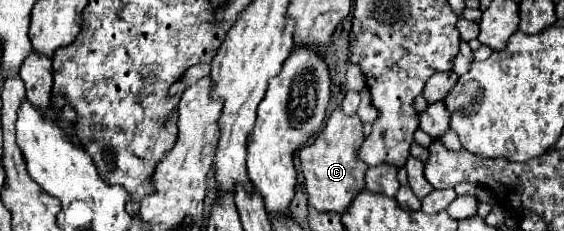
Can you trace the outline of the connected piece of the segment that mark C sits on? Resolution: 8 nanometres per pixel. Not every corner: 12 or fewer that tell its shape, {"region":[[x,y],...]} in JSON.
{"region":[[357,114],[299,150],[309,204],[343,214],[365,188]]}

